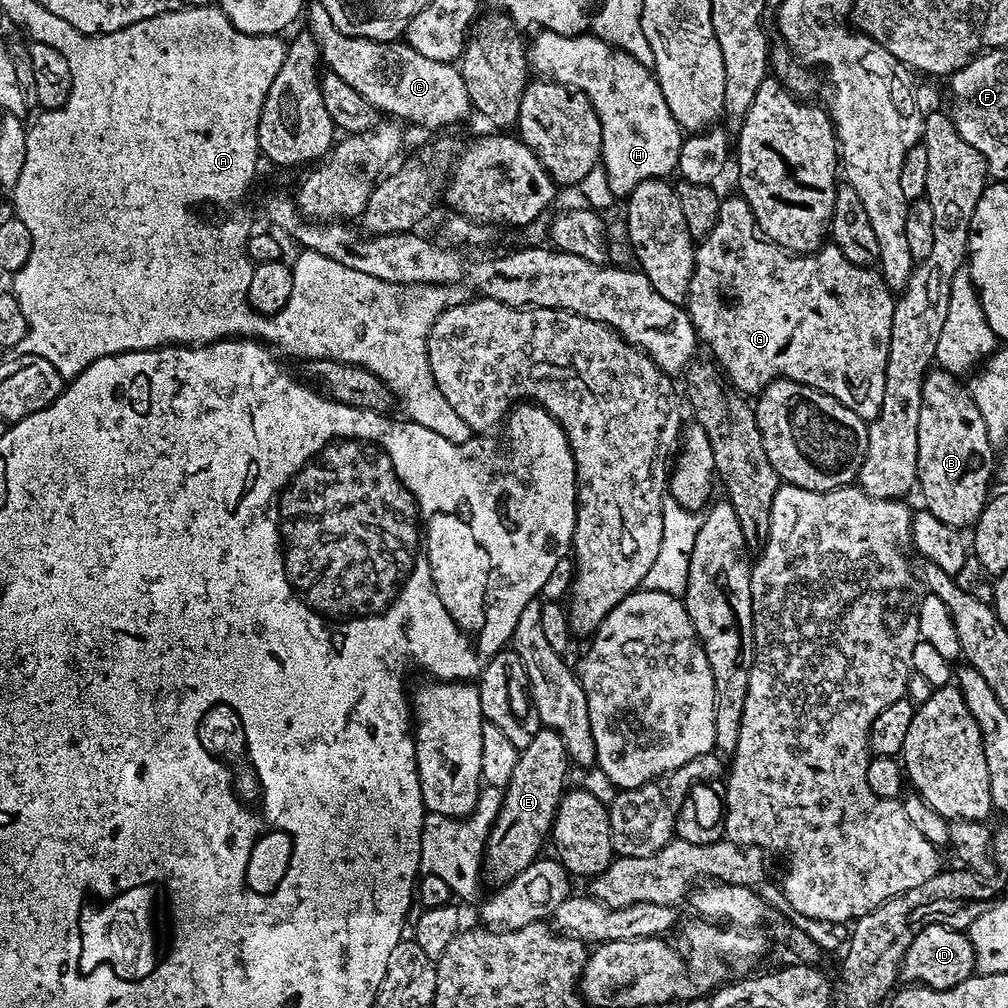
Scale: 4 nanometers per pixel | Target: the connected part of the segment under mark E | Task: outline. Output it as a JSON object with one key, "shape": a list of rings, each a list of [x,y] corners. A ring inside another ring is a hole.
{"shape":[[[541,727],[540,732],[534,734],[534,742],[520,749],[518,766],[514,766],[510,782],[502,789],[498,818],[484,844],[482,876],[487,883],[488,880],[492,886],[507,883],[541,855],[540,847],[544,840],[546,844],[546,837],[552,831],[556,808],[566,791],[564,775],[568,768],[570,769],[570,761],[566,746],[559,734],[549,728]]]}

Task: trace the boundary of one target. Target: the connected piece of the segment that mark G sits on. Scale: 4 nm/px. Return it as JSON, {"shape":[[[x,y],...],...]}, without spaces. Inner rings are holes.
{"shape":[[[739,194],[725,195],[721,199],[714,228],[710,230],[710,234],[705,240],[696,244],[696,261],[694,262],[694,274],[690,278],[686,311],[689,318],[692,319],[692,325],[696,327],[697,337],[704,339],[705,336],[708,339],[708,344],[712,347],[713,354],[716,355],[714,357],[715,363],[726,373],[727,383],[733,389],[736,387],[741,388],[744,392],[758,394],[771,380],[777,378],[793,380],[832,396],[838,402],[842,402],[842,406],[854,410],[854,414],[858,414],[858,418],[862,418],[866,422],[876,420],[882,410],[882,402],[884,401],[886,358],[890,350],[890,334],[892,333],[892,319],[894,318],[895,309],[894,293],[879,271],[872,268],[863,268],[854,262],[850,262],[846,258],[846,254],[842,254],[842,250],[838,250],[834,246],[821,246],[815,252],[807,254],[785,252],[784,249],[779,248],[774,241],[769,240],[764,235],[750,210],[750,206]],[[716,284],[724,285],[720,289],[716,289]]]}

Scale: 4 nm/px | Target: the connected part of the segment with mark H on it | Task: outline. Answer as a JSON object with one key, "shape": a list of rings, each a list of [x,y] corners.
{"shape":[[[540,30],[533,36],[536,37],[530,40],[528,49],[531,71],[537,77],[553,80],[564,84],[573,92],[586,94],[586,98],[594,106],[602,126],[602,167],[616,198],[628,197],[634,186],[638,186],[638,182],[668,178],[671,177],[671,172],[673,175],[677,171],[676,163],[684,145],[685,133],[680,124],[674,122],[674,114],[670,114],[670,106],[666,106],[666,98],[662,98],[655,71],[649,65],[593,34],[563,36],[557,32]]]}

